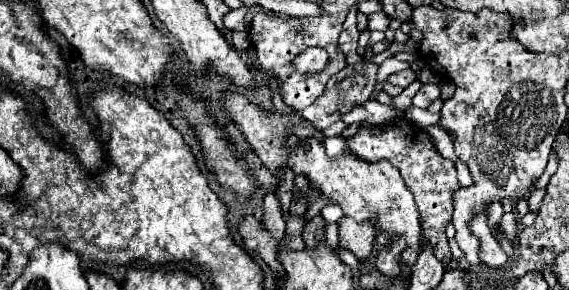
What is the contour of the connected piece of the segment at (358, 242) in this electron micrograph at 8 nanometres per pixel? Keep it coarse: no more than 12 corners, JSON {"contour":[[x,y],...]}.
{"contour":[[340,220],[340,248],[366,258],[376,232],[370,222]]}

